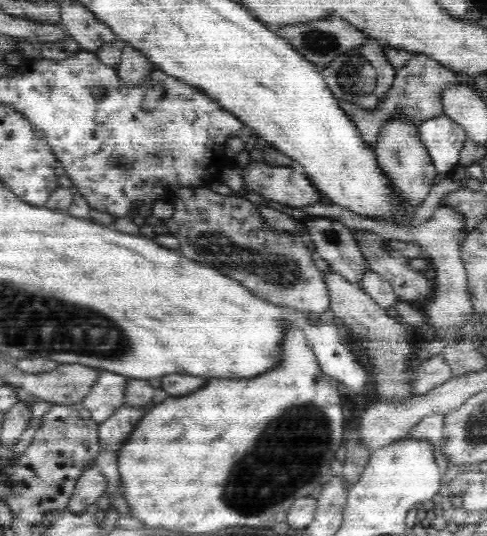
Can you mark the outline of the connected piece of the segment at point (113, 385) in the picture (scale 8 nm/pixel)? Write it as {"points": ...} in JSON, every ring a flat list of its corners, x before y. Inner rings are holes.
{"points":[[99,371,95,385,82,400,83,407,91,412,91,419,98,424,109,419,124,405,125,388,129,377,110,371]]}

